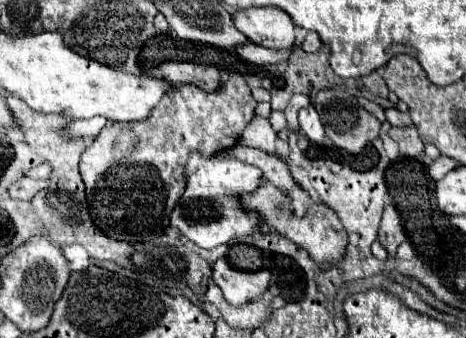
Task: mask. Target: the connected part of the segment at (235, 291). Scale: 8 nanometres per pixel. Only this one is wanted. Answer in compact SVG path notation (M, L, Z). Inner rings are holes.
M223 257L213 267L213 279L221 287L225 299L235 307L251 303L271 287L271 273L267 269L239 271Z

